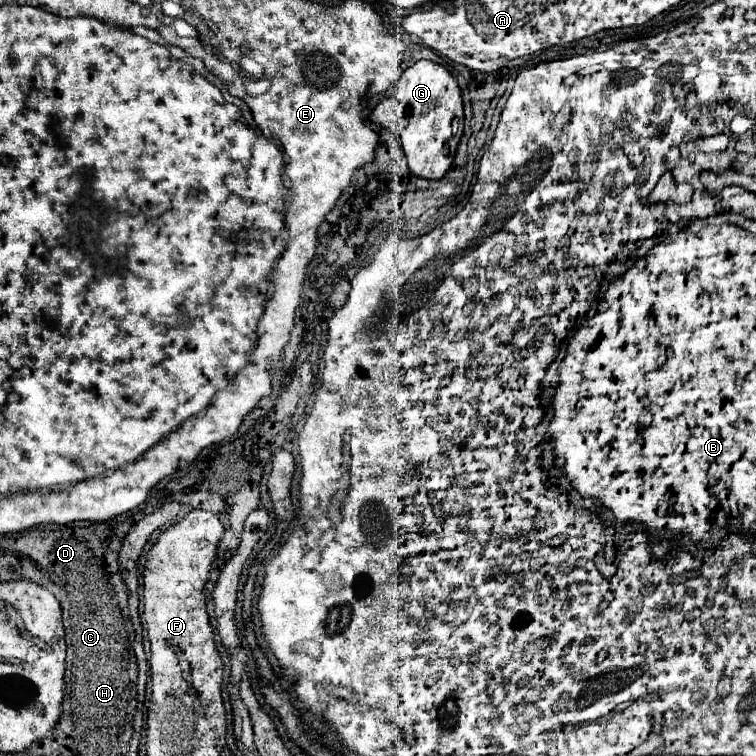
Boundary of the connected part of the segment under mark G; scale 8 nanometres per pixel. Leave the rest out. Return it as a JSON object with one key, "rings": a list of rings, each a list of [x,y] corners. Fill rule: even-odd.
{"rings":[[[416,61],[396,83],[394,93],[398,105],[398,137],[402,141],[408,167],[414,175],[426,179],[442,179],[454,161],[458,141],[462,137],[462,91],[454,75],[434,61]]]}

